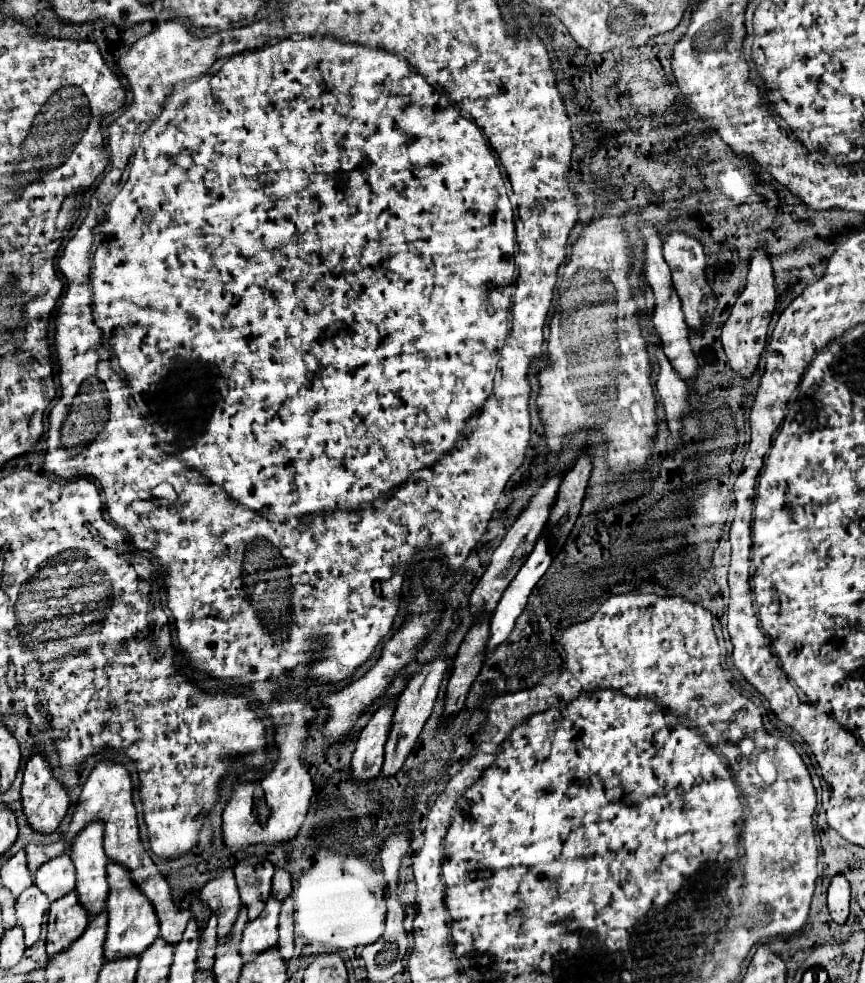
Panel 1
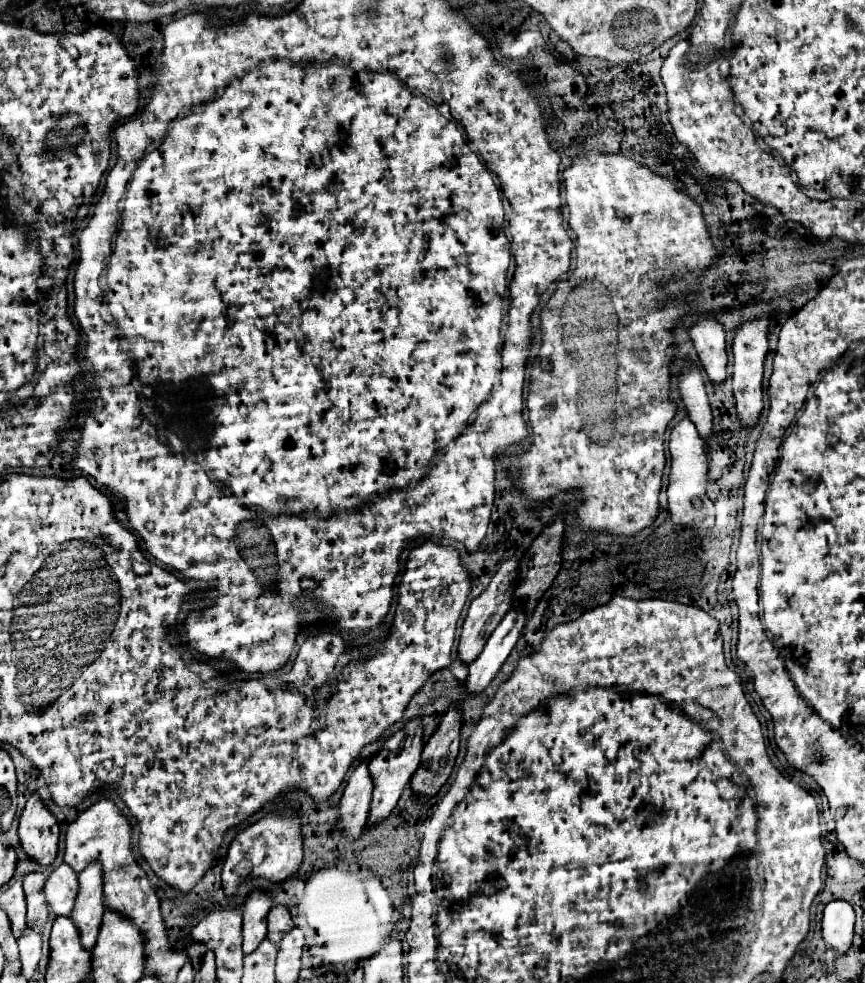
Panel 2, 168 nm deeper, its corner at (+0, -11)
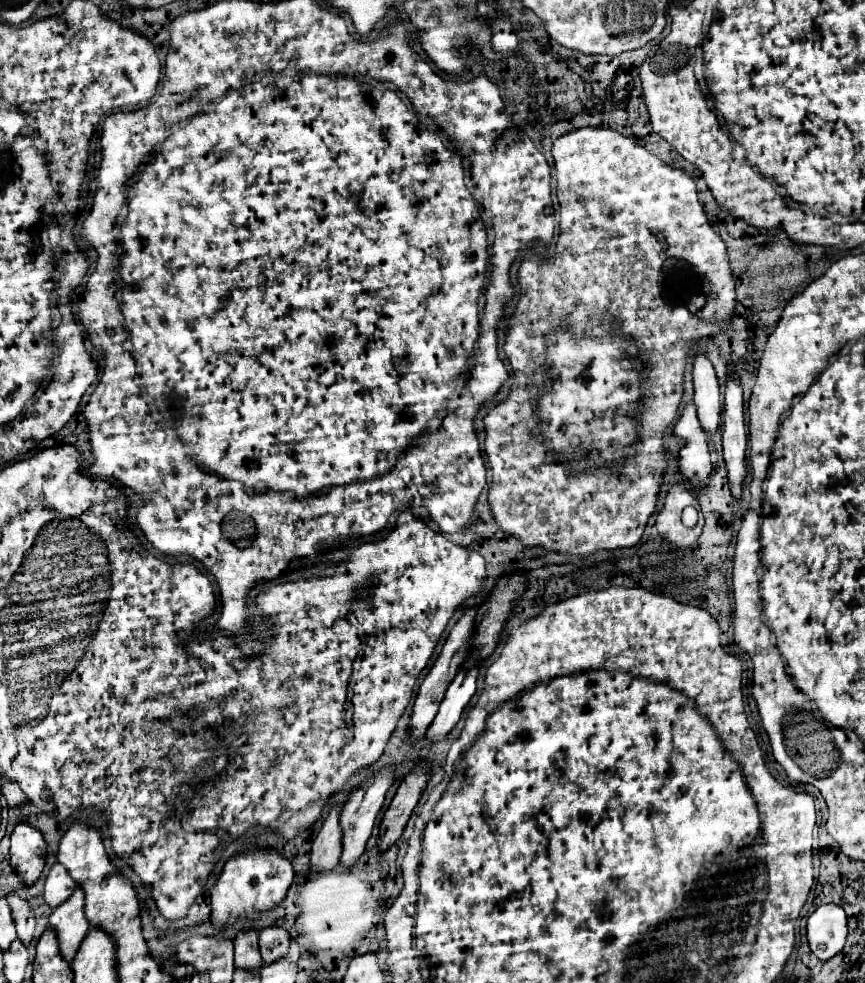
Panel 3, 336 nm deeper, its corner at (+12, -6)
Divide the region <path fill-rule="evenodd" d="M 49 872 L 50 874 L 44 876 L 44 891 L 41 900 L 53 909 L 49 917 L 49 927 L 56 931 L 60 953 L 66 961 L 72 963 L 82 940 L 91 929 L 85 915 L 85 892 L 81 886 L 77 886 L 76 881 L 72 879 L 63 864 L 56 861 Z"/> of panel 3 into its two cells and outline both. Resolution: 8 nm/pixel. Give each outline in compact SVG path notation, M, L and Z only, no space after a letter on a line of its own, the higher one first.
M57 861L52 865L49 872L50 874L44 876L44 891L41 900L54 909L72 895L77 884L63 864L59 864Z
M76 886L72 895L54 908L49 918L49 927L52 927L58 936L60 953L66 961L72 963L82 940L91 929L85 915L83 888Z

